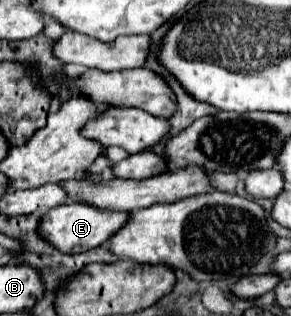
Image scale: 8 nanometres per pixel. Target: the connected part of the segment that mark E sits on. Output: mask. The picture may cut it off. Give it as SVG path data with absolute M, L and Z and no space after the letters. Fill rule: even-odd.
M66 203L52 211L48 211L40 221L40 233L44 239L48 239L54 247L58 247L62 253L84 253L90 251L110 239L116 229L124 227L128 223L128 217L132 213L128 211L108 211L108 209L96 209L94 205L82 205L82 203Z

